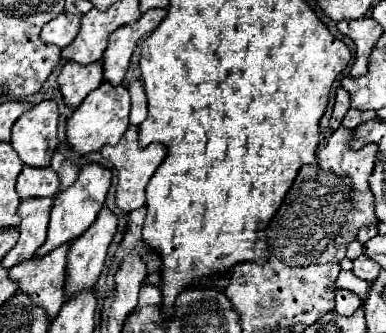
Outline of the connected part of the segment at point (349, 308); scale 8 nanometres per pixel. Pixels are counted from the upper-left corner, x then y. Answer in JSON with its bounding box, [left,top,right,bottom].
[336,290,362,316]

